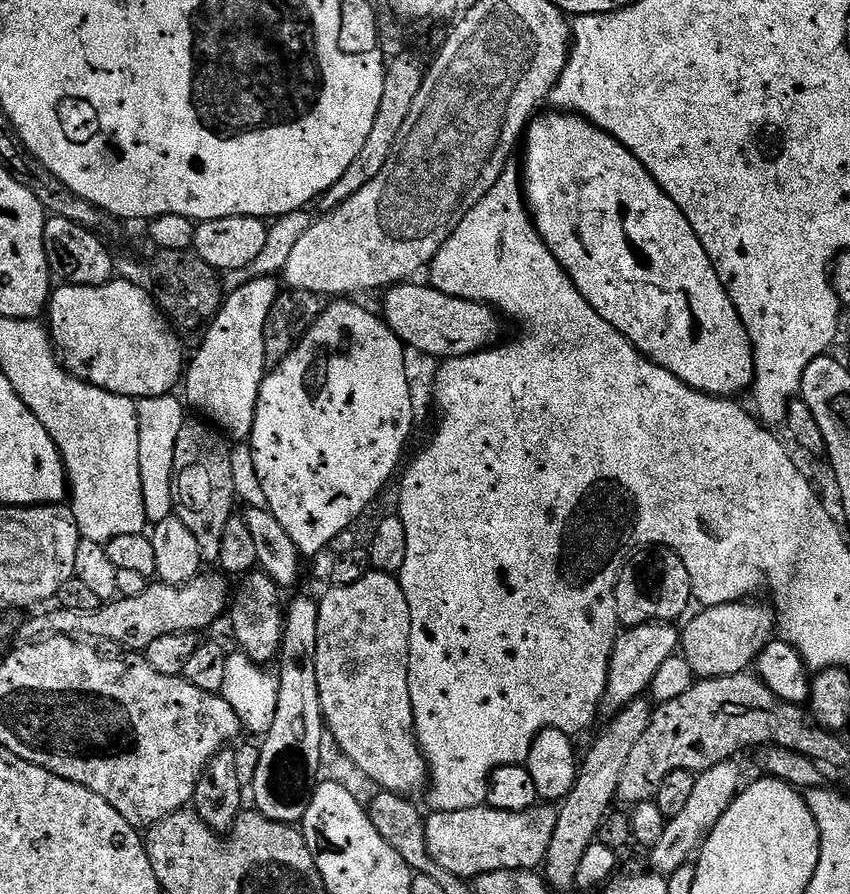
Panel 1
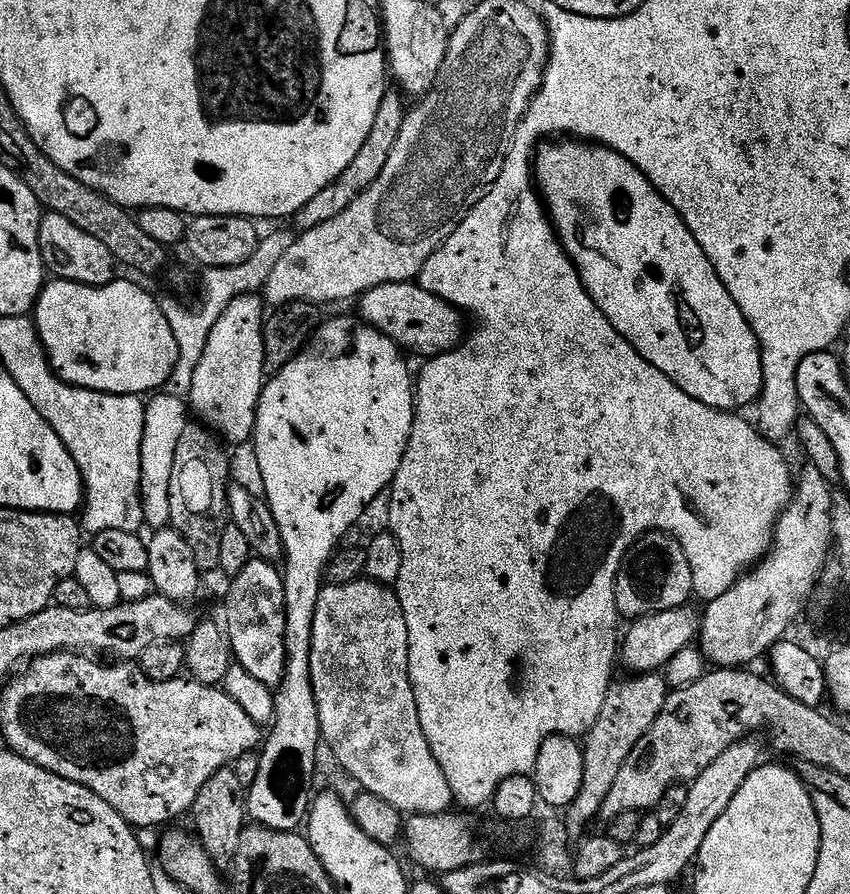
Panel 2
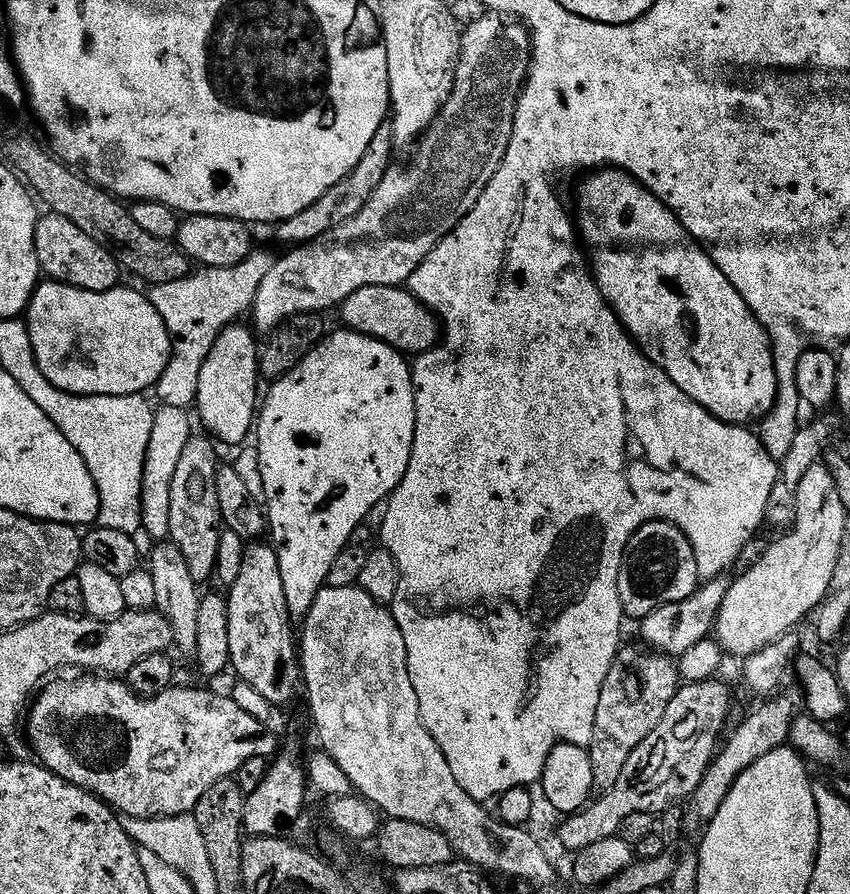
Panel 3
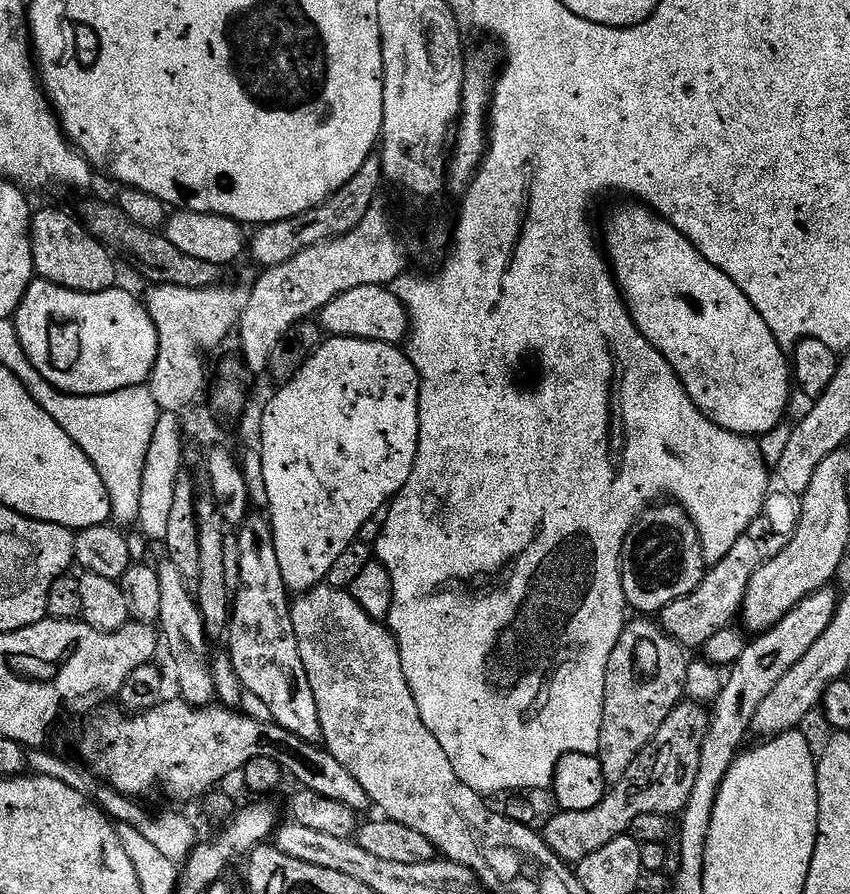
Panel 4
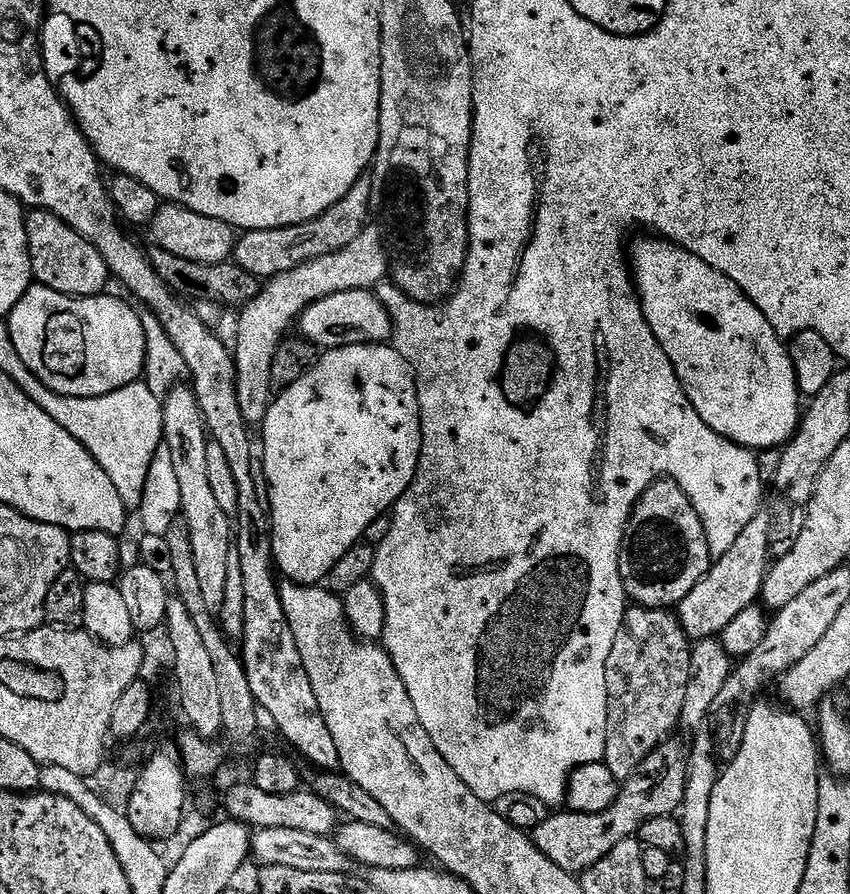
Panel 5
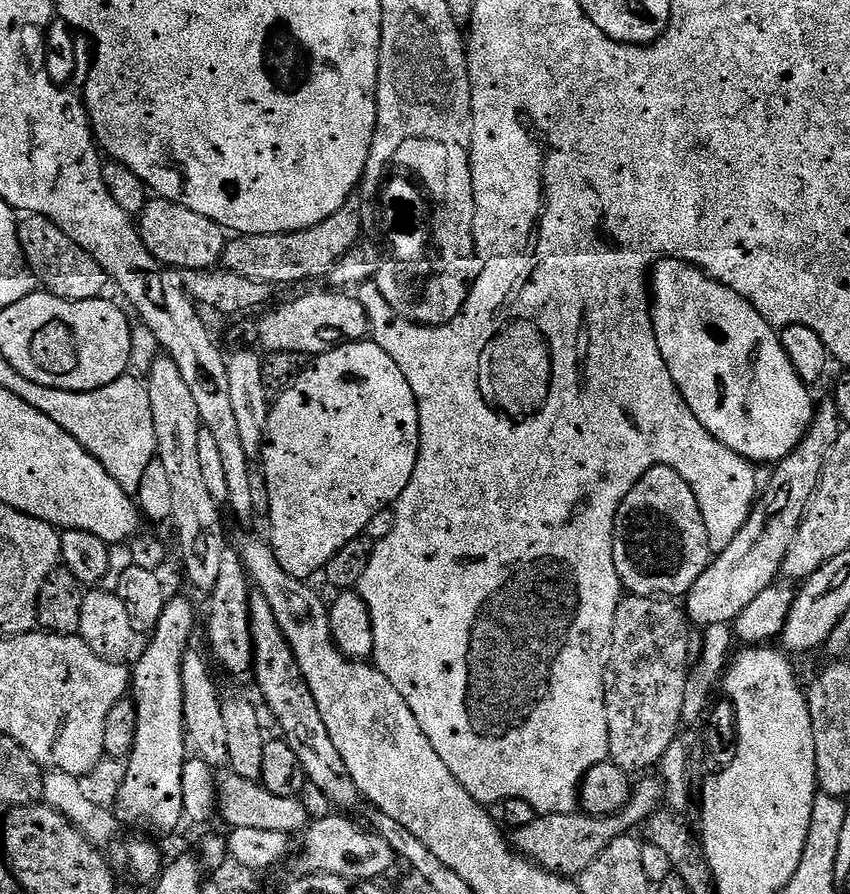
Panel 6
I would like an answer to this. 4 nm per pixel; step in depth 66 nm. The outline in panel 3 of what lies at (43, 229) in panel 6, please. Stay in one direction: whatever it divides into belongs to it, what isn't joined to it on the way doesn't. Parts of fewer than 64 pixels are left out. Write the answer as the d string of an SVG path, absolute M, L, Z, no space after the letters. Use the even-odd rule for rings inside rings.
M53 212L41 215L36 221L36 253L41 273L58 284L69 284L91 292L105 292L121 283L122 269L114 257L98 246L90 234L78 230L70 218L62 218Z

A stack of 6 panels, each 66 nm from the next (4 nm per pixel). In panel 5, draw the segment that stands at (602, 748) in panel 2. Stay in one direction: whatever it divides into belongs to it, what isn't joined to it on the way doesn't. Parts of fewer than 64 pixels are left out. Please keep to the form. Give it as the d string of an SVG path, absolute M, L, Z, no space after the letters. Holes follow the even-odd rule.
M632 606L624 613L618 638L614 638L614 650L610 650L610 658L606 658L608 717L606 750L602 763L610 770L610 774L614 774L616 780L623 782L632 777L644 759L675 733L672 731L677 731L685 701L691 652L690 637L684 633L684 627L671 611Z

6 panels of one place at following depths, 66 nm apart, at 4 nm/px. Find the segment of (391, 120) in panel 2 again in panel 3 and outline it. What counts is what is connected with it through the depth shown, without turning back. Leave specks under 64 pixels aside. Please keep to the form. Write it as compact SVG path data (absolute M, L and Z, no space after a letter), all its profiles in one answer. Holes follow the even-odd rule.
M385 126L378 130L378 134L374 134L374 142L370 142L366 154L362 154L362 162L358 162L358 166L354 166L354 170L350 170L350 174L346 174L346 178L342 178L342 182L338 182L338 186L334 186L329 192L322 194L322 198L318 198L318 202L314 202L314 206L306 206L306 210L302 210L302 214L294 214L294 218L286 218L275 225L274 232L276 232L277 238L282 243L288 244L284 246L311 244L313 240L327 237L332 229L342 226L342 222L354 218L354 214L358 214L358 210L362 210L362 206L366 206L366 202L370 202L374 190L378 190L378 182L382 182L382 178L386 178L389 168L394 163L392 152L394 153L392 129Z

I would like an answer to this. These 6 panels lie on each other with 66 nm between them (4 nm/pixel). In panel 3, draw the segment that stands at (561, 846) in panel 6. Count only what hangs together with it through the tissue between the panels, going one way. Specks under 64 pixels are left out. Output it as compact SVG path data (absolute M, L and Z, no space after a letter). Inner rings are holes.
M720 678L703 680L697 684L685 683L677 688L674 698L670 698L670 706L666 706L666 714L662 714L662 722L658 722L658 726L654 726L650 738L646 738L646 742L642 742L642 746L638 746L638 750L634 750L634 754L630 754L626 766L622 766L622 774L618 774L618 782L614 782L614 786L610 786L610 790L602 793L599 797L600 801L597 799L580 812L571 813L561 823L560 834L567 850L574 853L581 852L586 850L586 846L594 846L594 842L602 842L602 838L617 835L622 822L626 822L626 818L630 818L630 814L656 816L667 810L668 807L679 805L692 797L721 747L722 737L729 727L728 715L731 712L732 692L720 681Z

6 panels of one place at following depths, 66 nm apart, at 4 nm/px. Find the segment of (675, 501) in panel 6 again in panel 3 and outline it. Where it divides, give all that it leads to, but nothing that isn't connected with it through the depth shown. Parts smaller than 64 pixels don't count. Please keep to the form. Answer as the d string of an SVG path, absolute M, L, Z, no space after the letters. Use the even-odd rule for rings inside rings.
M655 520L642 525L630 538L618 574L618 598L624 607L625 617L633 616L633 621L639 622L662 606L690 598L701 584L698 558L694 558L690 538L686 538L678 526L665 520Z

